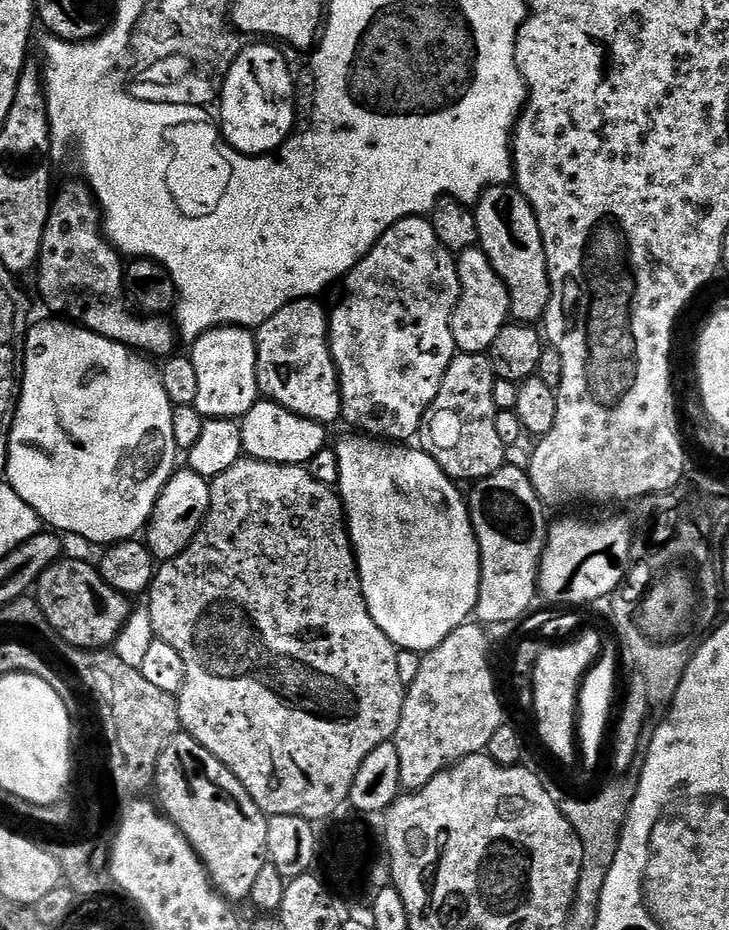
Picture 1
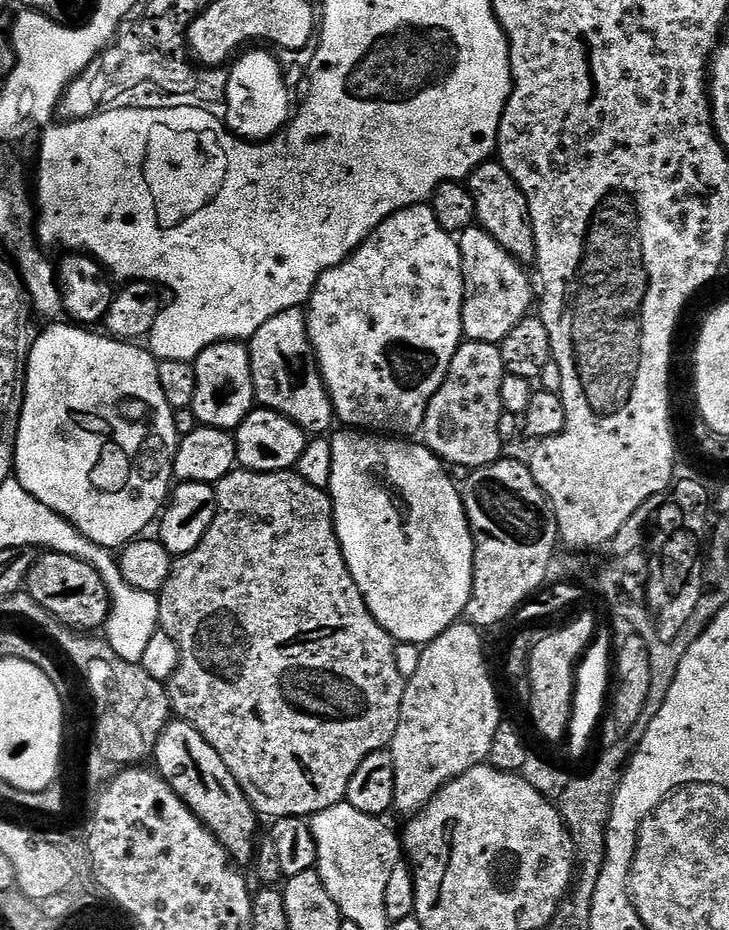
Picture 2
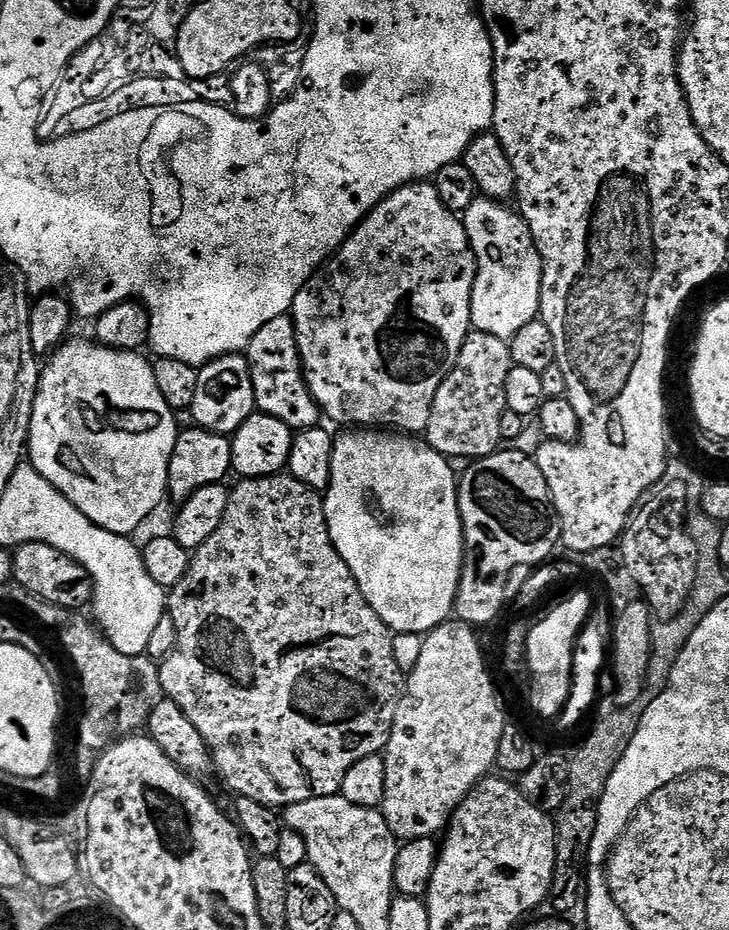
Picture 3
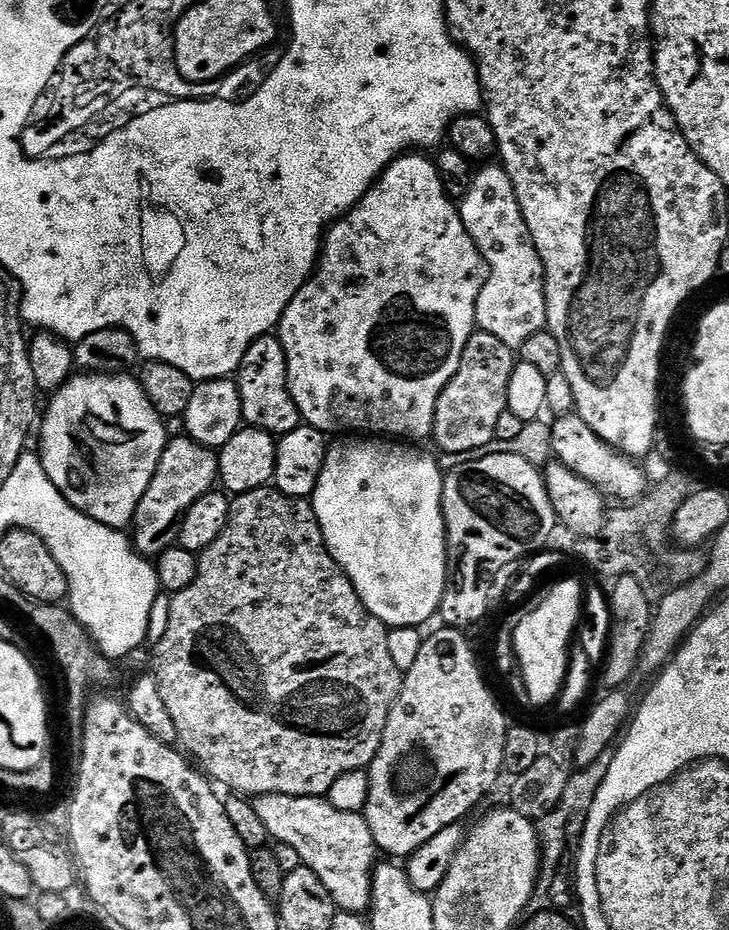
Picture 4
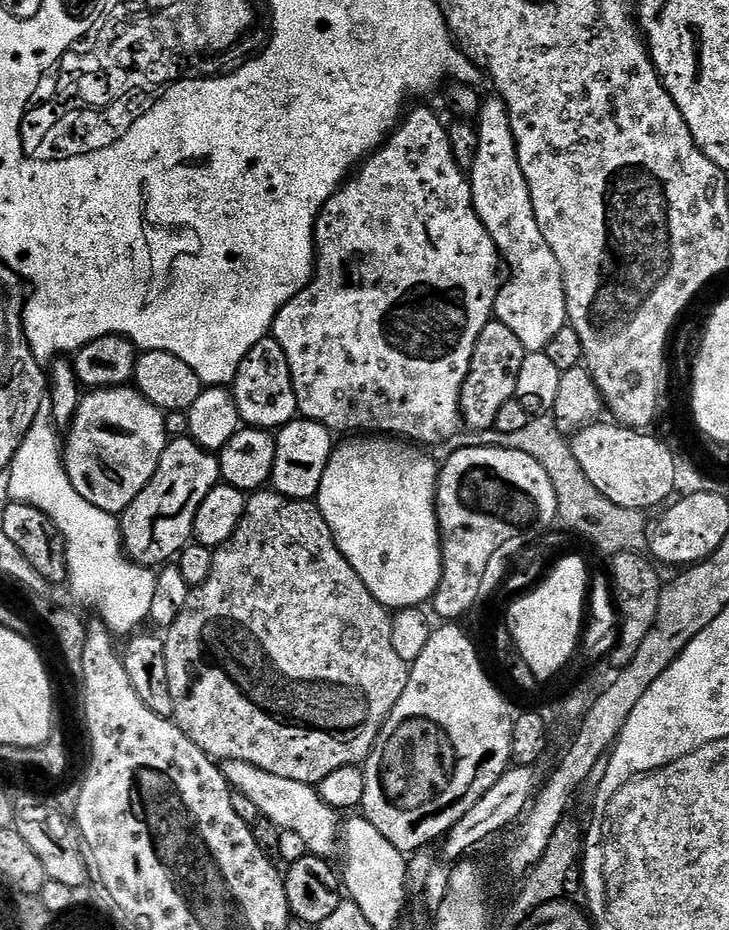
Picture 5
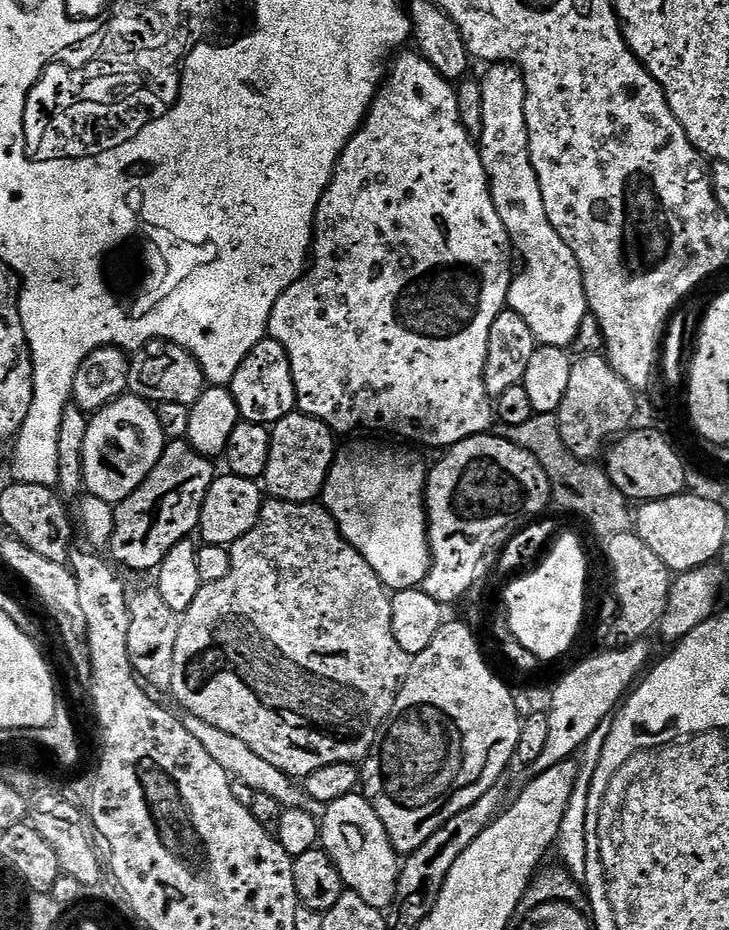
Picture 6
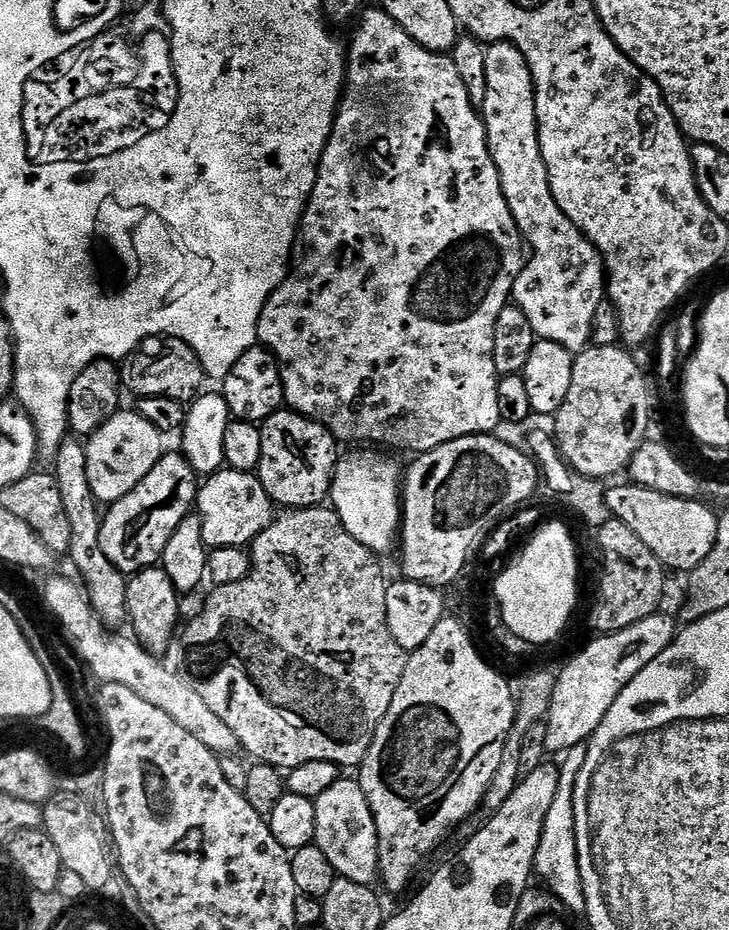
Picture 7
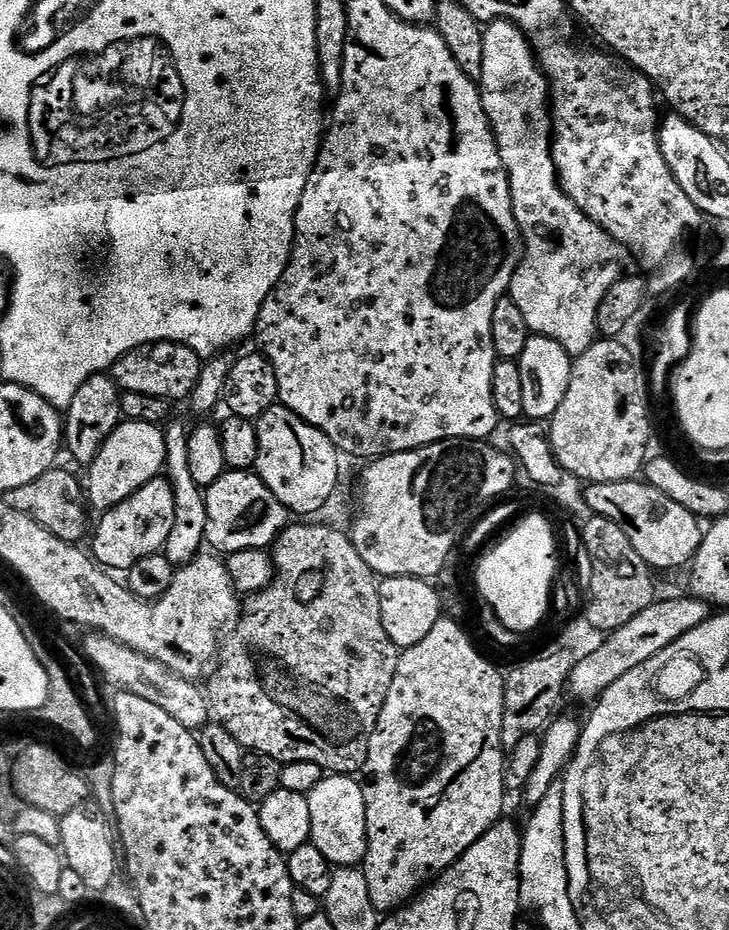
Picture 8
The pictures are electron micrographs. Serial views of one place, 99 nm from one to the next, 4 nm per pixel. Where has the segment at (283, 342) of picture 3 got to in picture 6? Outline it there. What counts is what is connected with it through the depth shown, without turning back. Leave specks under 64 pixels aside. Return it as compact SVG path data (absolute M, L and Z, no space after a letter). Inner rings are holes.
M265 338L242 358L238 374L234 374L230 391L240 411L241 421L249 424L271 426L297 411L294 378L290 370L290 358L277 340Z

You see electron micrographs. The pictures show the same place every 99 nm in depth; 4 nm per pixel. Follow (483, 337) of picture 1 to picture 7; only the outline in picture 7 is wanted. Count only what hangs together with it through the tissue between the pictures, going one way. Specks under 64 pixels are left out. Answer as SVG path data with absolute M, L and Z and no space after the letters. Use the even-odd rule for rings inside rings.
M490 44L486 48L486 98L482 105L482 119L484 121L484 129L488 135L488 149L494 158L494 166L498 168L498 178L502 182L502 194L506 198L506 206L510 206L510 214L514 214L514 222L518 226L520 235L524 237L527 251L530 255L527 257L524 269L518 274L518 278L512 287L511 299L514 301L515 307L522 310L522 314L526 314L526 318L530 318L530 326L536 331L537 337L541 340L549 340L550 342L558 342L565 348L567 352L579 354L589 347L592 338L592 323L595 320L595 311L598 310L600 303L606 300L606 273L604 271L604 260L600 256L599 250L588 241L583 232L576 228L572 222L560 210L558 204L554 202L554 194L550 190L550 182L546 174L546 162L542 162L542 150L538 142L538 126L536 125L536 91L534 90L534 82L532 75L528 69L526 58L522 58L522 54L514 47L513 44Z

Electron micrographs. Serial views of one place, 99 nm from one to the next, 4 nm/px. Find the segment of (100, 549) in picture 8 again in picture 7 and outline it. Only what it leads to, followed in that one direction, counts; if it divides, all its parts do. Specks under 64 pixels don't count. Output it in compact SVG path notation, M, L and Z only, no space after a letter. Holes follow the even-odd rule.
M165 451L154 466L154 470L150 470L150 474L146 474L146 478L142 478L142 482L138 482L138 486L130 490L130 494L107 505L102 516L102 550L106 558L110 558L110 562L114 562L114 566L118 566L118 570L125 574L159 565L163 551L166 550L166 542L170 542L174 530L178 530L178 526L182 526L182 522L193 515L197 491L198 474L190 466L188 459L179 451Z

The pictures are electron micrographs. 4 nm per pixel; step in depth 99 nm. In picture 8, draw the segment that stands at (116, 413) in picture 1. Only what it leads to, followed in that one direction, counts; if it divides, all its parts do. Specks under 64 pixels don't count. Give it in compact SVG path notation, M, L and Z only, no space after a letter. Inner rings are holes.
M125 419L110 434L110 438L106 438L94 462L87 465L86 495L91 507L99 510L113 508L146 486L146 482L157 479L164 468L165 454L164 434L155 423L148 423L144 419Z

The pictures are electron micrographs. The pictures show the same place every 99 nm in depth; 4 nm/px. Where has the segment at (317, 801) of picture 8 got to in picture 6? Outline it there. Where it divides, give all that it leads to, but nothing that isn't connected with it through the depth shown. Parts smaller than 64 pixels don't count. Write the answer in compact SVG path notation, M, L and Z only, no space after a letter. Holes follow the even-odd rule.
M355 791L346 794L346 798L330 802L323 812L324 816L319 817L319 843L334 866L338 866L338 874L344 880L345 889L358 894L362 902L370 902L370 906L389 909L395 897L402 860L392 847L386 826L382 826L382 818L378 818L372 803L359 791Z

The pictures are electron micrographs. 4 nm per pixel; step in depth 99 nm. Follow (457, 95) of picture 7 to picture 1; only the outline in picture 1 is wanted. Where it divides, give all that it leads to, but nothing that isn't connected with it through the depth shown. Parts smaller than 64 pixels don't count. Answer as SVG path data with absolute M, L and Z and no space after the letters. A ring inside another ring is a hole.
M411 216L402 218L402 222L394 222L386 234L374 247L368 251L366 258L354 266L343 278L342 287L344 293L336 300L336 305L330 308L328 317L328 345L332 348L332 357L336 363L336 374L340 377L340 411L343 423L353 424L355 431L367 434L373 438L383 438L389 442L408 442L420 431L420 423L426 414L426 410L434 402L438 390L442 386L442 378L450 366L453 356L456 355L456 343L450 330L450 318L452 311L456 309L456 303L460 297L460 279L456 269L456 256L442 242L438 242L438 234L434 234L434 226L431 219L424 216Z

